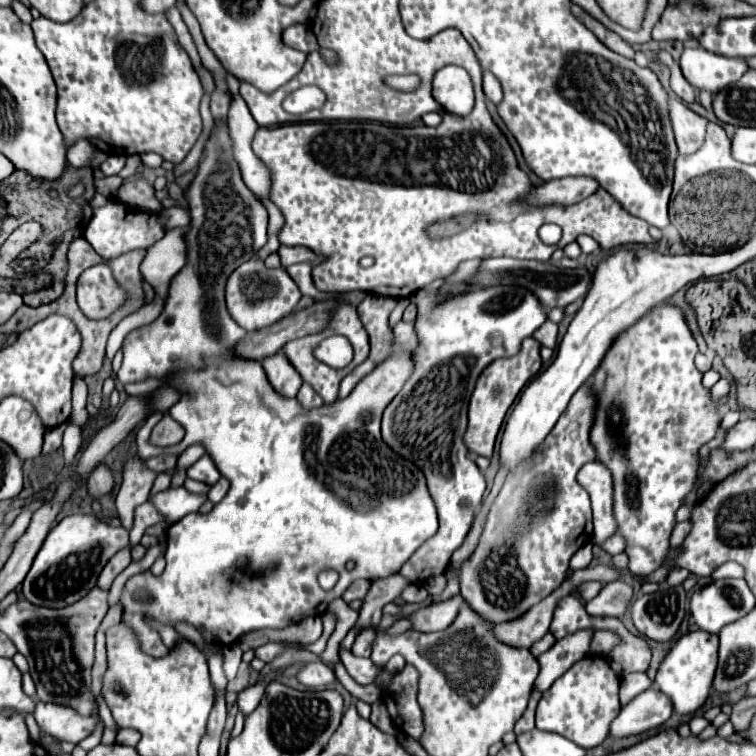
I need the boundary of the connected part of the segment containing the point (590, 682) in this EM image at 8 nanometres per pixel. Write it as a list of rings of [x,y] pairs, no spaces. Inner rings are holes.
[[[589,655],[577,661],[543,693],[537,705],[535,723],[541,731],[559,733],[583,749],[593,749],[607,737],[609,723],[617,717],[619,709],[619,675],[605,657]]]

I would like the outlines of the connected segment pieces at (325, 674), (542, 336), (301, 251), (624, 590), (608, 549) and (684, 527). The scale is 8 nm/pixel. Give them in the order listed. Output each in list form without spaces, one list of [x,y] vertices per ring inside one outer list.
[[[307,663],[299,671],[297,679],[299,679],[299,683],[303,683],[307,687],[315,687],[315,689],[323,689],[325,685],[331,685],[335,681],[333,671],[323,663]]]
[[[547,320],[535,333],[533,333],[533,337],[541,343],[541,345],[545,345],[545,347],[555,347],[555,343],[557,343],[558,336],[558,324],[553,323],[550,320]]]
[[[294,246],[294,247],[279,247],[279,257],[281,257],[281,265],[287,269],[289,265],[295,265],[295,263],[303,263],[303,261],[307,261],[307,263],[311,263],[311,267],[317,267],[317,265],[321,265],[321,261],[323,261],[323,255],[317,255],[317,253],[313,253],[311,249],[305,249],[302,246]]]
[[[611,581],[611,583],[603,585],[597,599],[591,599],[585,605],[585,609],[589,611],[589,615],[621,617],[631,601],[631,595],[633,595],[631,585],[627,585],[623,581]]]
[[[611,535],[607,541],[603,541],[601,543],[601,549],[605,551],[605,553],[609,553],[609,555],[617,555],[617,553],[621,553],[623,549],[625,549],[625,539],[621,539],[621,535]]]
[[[689,521],[677,523],[677,527],[673,529],[673,535],[671,535],[671,545],[677,547],[677,543],[683,543],[683,539],[689,535],[689,531],[691,531],[691,523]]]

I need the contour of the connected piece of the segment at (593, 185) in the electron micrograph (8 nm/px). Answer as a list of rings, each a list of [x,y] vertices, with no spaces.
[[[563,177],[535,187],[529,195],[529,203],[577,203],[593,195],[601,185],[593,177]]]

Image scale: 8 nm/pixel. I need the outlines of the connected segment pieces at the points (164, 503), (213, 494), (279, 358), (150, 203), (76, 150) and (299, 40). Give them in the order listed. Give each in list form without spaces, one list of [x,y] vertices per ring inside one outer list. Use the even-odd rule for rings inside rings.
[[[169,487],[169,489],[153,495],[149,501],[155,505],[155,509],[157,509],[169,523],[177,523],[177,521],[183,519],[185,515],[195,513],[195,511],[203,505],[205,497],[193,495],[193,493],[189,493],[185,487]]]
[[[221,477],[211,489],[209,489],[209,495],[207,495],[207,499],[211,501],[211,503],[219,503],[225,495],[227,495],[227,491],[229,491],[229,481],[225,479],[225,477]]]
[[[281,353],[271,355],[269,359],[261,361],[267,379],[271,383],[271,387],[283,395],[283,397],[297,397],[299,385],[303,385],[301,377],[297,375],[297,371],[293,371],[293,367],[289,367],[289,363],[285,363],[285,357]]]
[[[143,175],[127,179],[119,187],[117,197],[121,199],[121,203],[129,203],[129,207],[141,207],[143,211],[159,211],[159,213],[163,211],[161,201],[155,197],[155,189]]]
[[[77,141],[75,147],[71,149],[67,161],[73,167],[89,167],[91,159],[93,159],[93,153],[95,153],[95,147],[89,141]]]
[[[291,25],[283,31],[285,35],[285,45],[289,47],[295,47],[297,51],[303,51],[303,53],[309,53],[309,51],[315,51],[319,49],[317,47],[317,39],[315,35],[309,31],[307,25]]]

